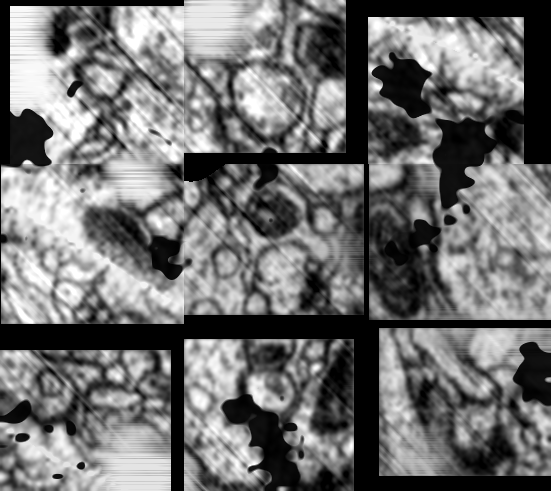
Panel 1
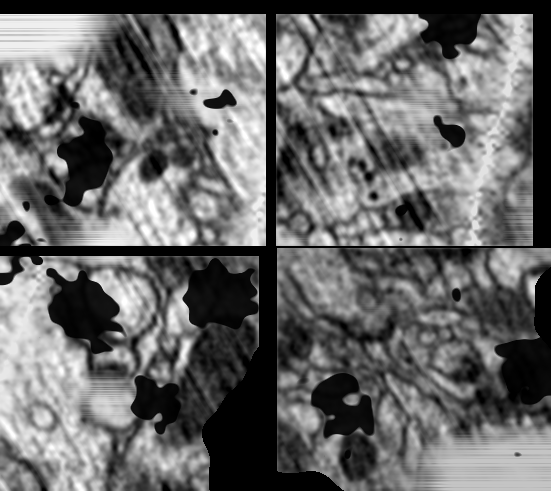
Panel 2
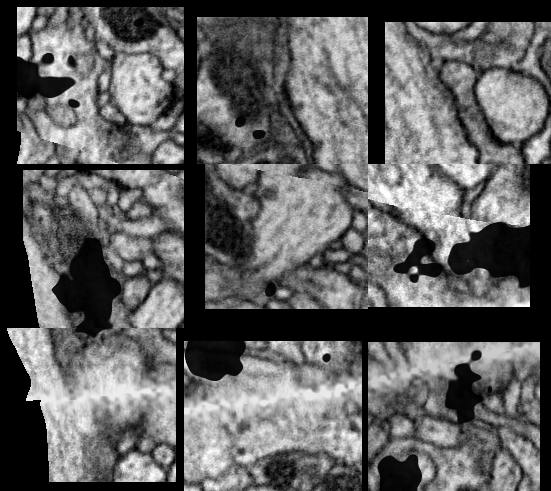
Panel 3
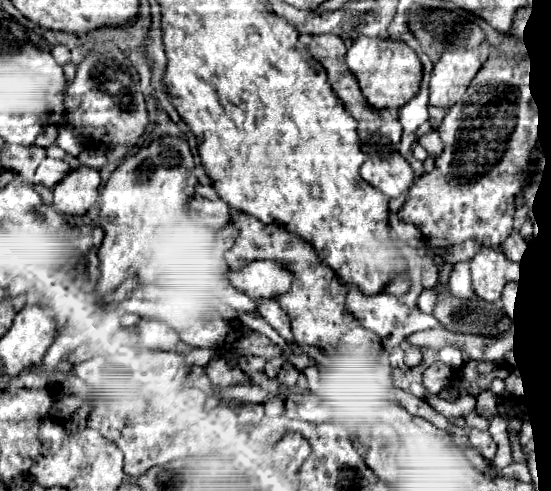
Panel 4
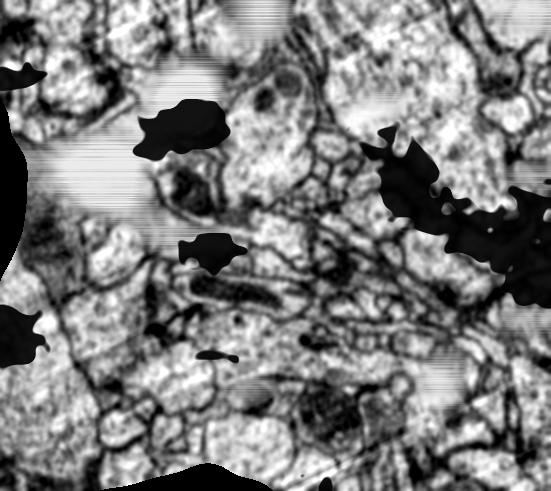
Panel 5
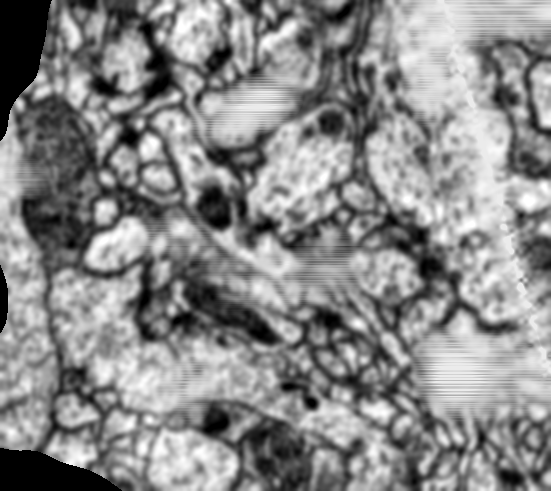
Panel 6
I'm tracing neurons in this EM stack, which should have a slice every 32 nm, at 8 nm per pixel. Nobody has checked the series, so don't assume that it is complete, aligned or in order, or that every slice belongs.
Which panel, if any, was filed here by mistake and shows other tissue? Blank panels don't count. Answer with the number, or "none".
none

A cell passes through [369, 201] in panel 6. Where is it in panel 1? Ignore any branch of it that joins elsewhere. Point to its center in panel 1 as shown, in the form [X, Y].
[102, 81]

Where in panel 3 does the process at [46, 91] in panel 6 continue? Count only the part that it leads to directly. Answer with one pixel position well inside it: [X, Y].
[44, 213]

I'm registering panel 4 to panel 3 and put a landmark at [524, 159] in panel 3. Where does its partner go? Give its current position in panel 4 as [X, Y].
[402, 123]

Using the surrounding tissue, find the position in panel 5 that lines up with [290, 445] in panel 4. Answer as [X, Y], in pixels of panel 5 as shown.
[399, 378]

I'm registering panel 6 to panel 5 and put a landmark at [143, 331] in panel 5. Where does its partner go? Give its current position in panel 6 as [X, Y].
[125, 323]

